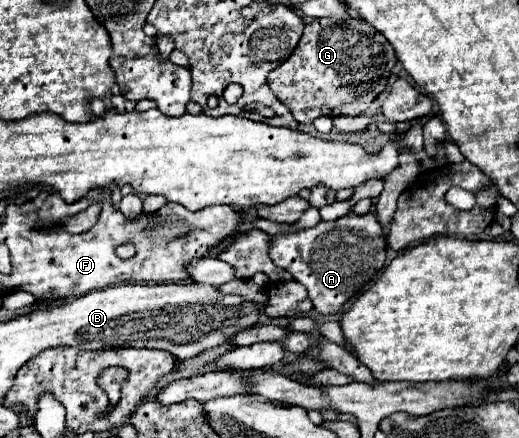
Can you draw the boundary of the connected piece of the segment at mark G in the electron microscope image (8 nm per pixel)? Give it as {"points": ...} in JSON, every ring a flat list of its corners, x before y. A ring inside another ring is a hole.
{"points":[[348,18,320,24,314,20,306,24,292,56,268,74,268,86,302,124,312,124,318,116,360,116,386,90,396,62,392,44,368,22]]}

